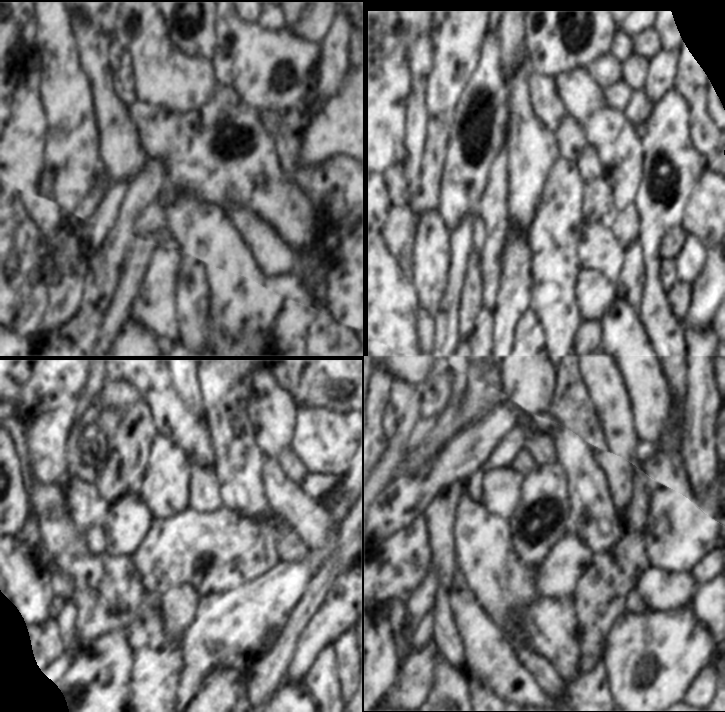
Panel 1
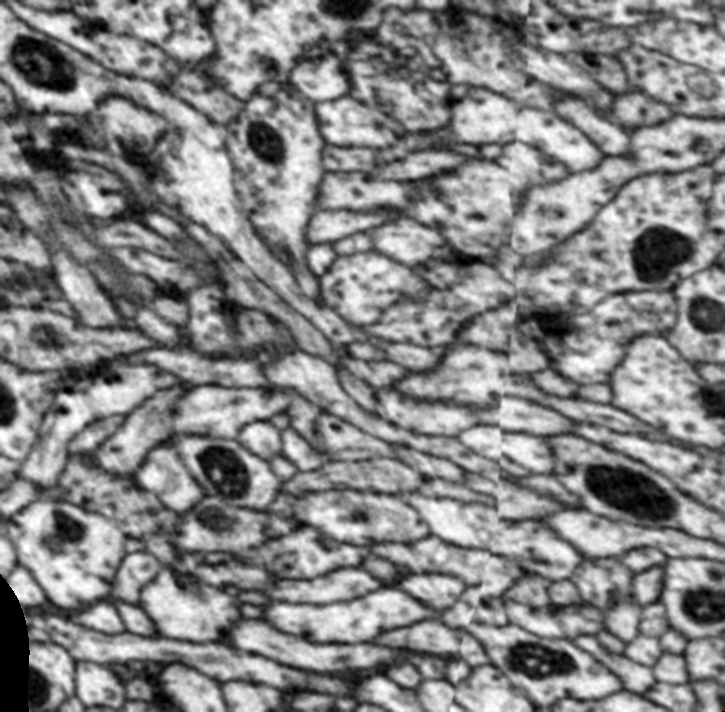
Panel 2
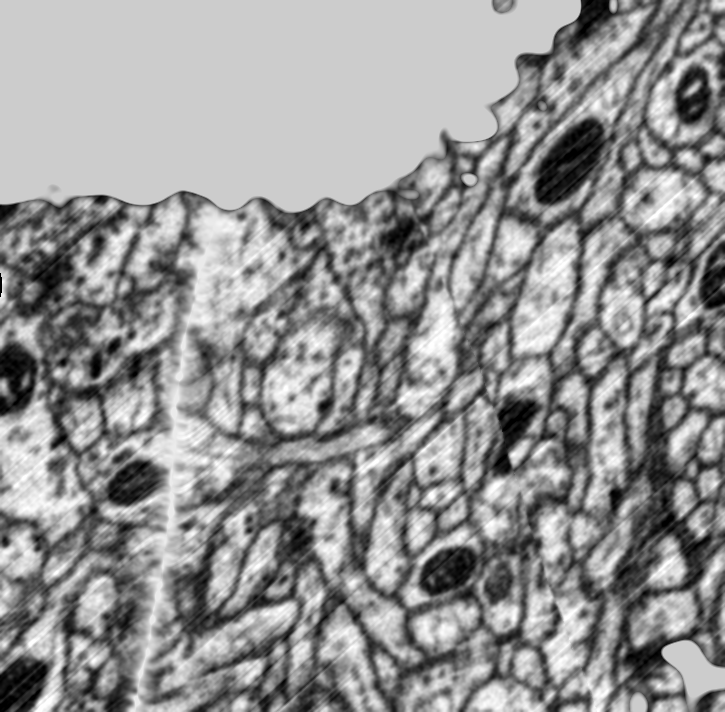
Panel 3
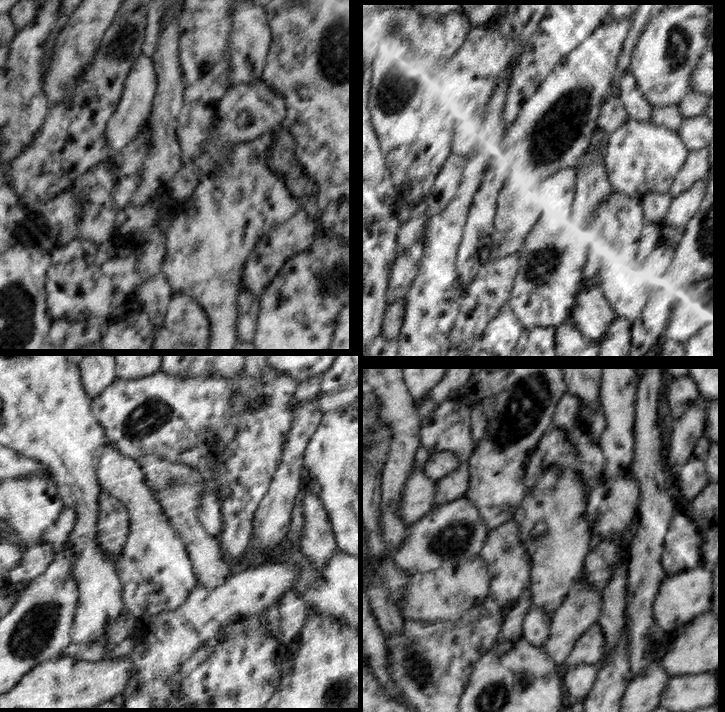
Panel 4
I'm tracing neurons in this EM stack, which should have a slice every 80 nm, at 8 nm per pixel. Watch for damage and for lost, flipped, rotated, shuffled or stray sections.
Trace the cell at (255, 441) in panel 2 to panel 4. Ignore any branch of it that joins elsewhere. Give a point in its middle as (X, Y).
(419, 494)

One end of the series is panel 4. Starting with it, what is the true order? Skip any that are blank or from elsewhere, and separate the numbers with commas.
4, 3, 2, 1

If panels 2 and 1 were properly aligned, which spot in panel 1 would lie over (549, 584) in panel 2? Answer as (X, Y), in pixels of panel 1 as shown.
(586, 178)

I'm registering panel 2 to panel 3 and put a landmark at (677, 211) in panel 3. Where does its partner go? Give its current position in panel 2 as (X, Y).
(603, 608)

